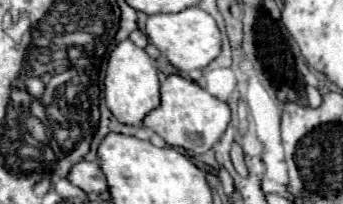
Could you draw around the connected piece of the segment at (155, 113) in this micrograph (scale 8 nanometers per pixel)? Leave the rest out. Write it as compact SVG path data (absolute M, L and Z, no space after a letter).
M171 74L161 84L161 104L145 116L143 124L147 128L151 128L155 134L159 134L169 146L179 146L179 148L185 148L187 152L203 154L227 130L229 106L225 102L217 100L215 96L211 96L201 86L197 86L193 80Z

